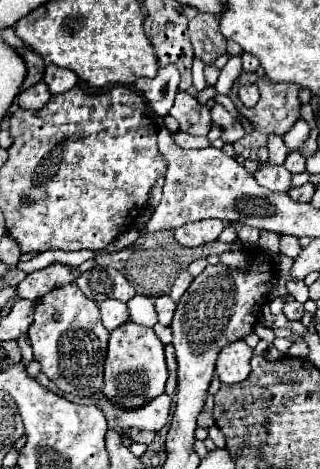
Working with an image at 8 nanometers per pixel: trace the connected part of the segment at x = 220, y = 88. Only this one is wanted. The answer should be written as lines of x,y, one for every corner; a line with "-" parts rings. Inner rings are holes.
234,56
228,60
228,64
220,70
220,78
216,82
216,92
218,94
228,94
230,88
234,86
236,78
240,76
242,72
242,62
240,62
240,56

